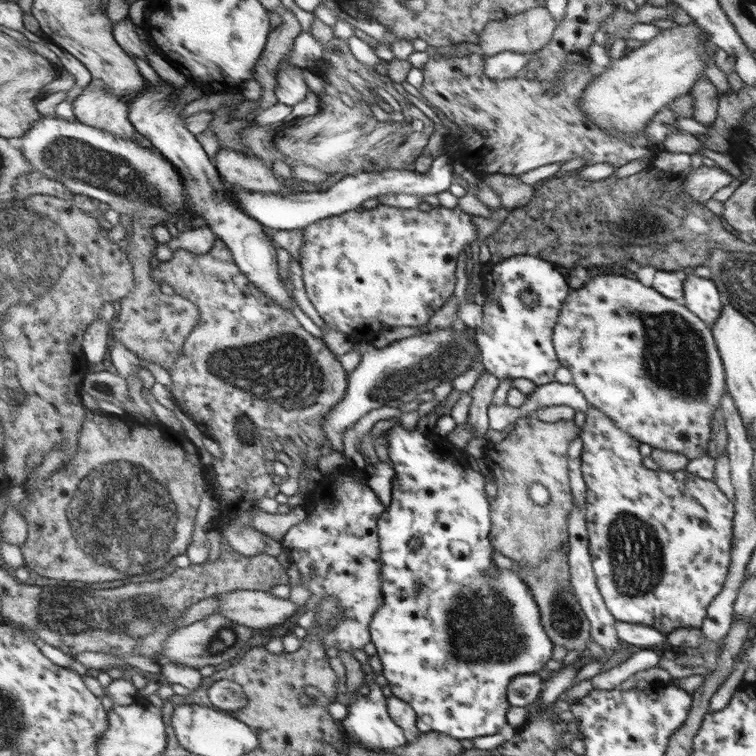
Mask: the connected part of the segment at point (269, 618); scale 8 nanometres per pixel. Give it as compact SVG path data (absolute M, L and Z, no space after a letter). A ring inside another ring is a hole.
M241 590L225 594L217 614L242 626L264 630L286 622L300 607L270 592Z

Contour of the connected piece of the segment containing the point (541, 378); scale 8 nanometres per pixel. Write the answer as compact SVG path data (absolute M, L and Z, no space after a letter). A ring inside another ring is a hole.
M524 254L484 266L480 274L483 280L480 296L484 298L484 304L475 336L487 373L494 374L499 380L525 378L536 385L554 381L556 370L562 364L554 348L552 333L564 299L572 289L558 270L558 266L552 266L546 260ZM524 289L536 291L536 306L528 308L522 304L520 291Z

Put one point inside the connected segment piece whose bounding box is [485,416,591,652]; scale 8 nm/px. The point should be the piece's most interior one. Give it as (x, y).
(533, 535)

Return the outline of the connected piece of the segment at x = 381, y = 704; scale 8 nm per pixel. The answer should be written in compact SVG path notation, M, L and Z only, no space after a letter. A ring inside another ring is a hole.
M365 680L361 686L363 685L369 687L372 692L371 697L361 695L359 690L351 692L354 700L350 706L347 706L348 716L341 721L344 730L347 730L348 740L352 743L360 743L360 745L374 749L374 751L398 751L406 745L403 728L392 720L391 714L386 712L386 700L382 696L380 686L376 686L376 683L367 683Z

